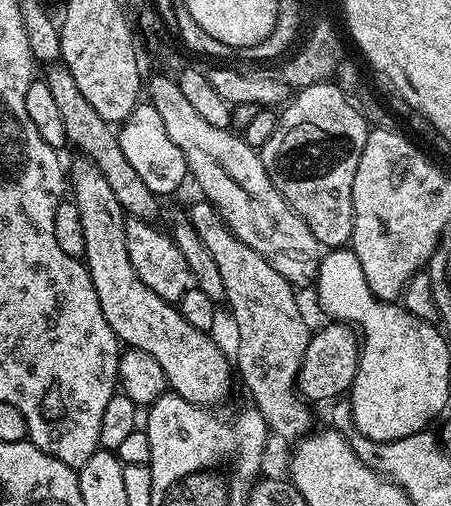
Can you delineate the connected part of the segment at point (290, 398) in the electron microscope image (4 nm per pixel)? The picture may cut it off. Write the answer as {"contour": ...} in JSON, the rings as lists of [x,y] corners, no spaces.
{"contour":[[[200,199],[192,210],[186,213],[191,221],[194,231],[198,231],[198,239],[206,245],[206,251],[210,251],[211,258],[218,266],[218,272],[222,275],[222,283],[226,287],[224,301],[232,308],[232,321],[236,324],[236,357],[234,353],[234,369],[244,380],[244,385],[248,388],[248,393],[252,396],[251,404],[266,419],[269,430],[280,437],[292,437],[299,439],[308,436],[313,432],[312,413],[309,402],[305,401],[296,392],[296,380],[298,371],[302,367],[302,359],[306,355],[306,347],[310,336],[308,321],[304,318],[304,313],[300,310],[300,305],[296,302],[297,290],[258,251],[246,247],[242,239],[238,239],[226,227],[226,223],[220,217],[219,211],[210,204],[209,201]]]}

